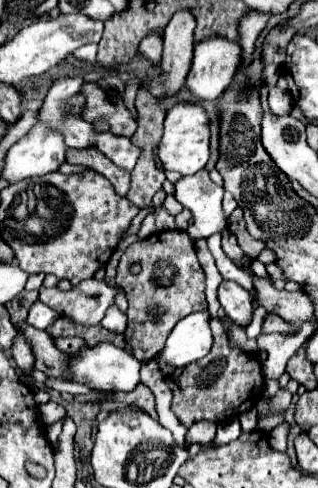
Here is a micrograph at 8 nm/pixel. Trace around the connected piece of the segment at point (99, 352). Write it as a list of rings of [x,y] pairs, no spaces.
[[[103,342],[97,344],[95,348],[85,346],[79,356],[71,356],[69,358],[69,380],[75,384],[85,384],[91,386],[95,390],[113,390],[113,392],[131,392],[137,388],[137,384],[141,384],[139,378],[139,368],[141,362],[127,350],[117,348],[115,344]]]

